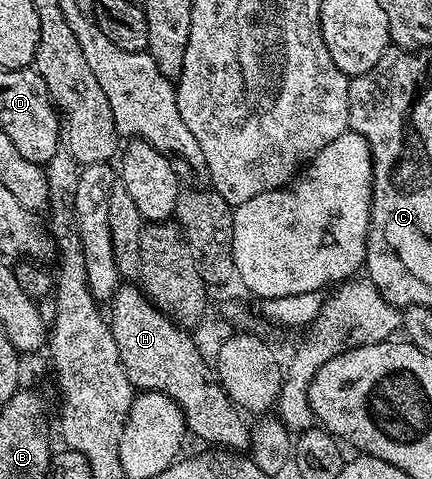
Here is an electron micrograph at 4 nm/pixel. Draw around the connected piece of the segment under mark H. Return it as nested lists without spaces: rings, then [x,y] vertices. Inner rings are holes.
[[[135,284],[120,285],[114,298],[109,302],[111,335],[113,340],[117,340],[117,352],[121,356],[121,364],[129,376],[132,387],[139,392],[156,390],[172,398],[183,412],[188,431],[192,435],[195,433],[201,441],[212,442],[215,446],[221,446],[217,448],[227,452],[246,451],[251,446],[251,430],[246,420],[242,418],[244,415],[239,406],[231,401],[224,390],[223,383],[219,381],[219,375],[216,374],[216,367],[210,361],[207,363],[207,358],[199,351],[198,344],[187,335],[190,333],[184,327],[178,326],[168,314],[164,314],[158,305],[138,285],[136,286]]]

